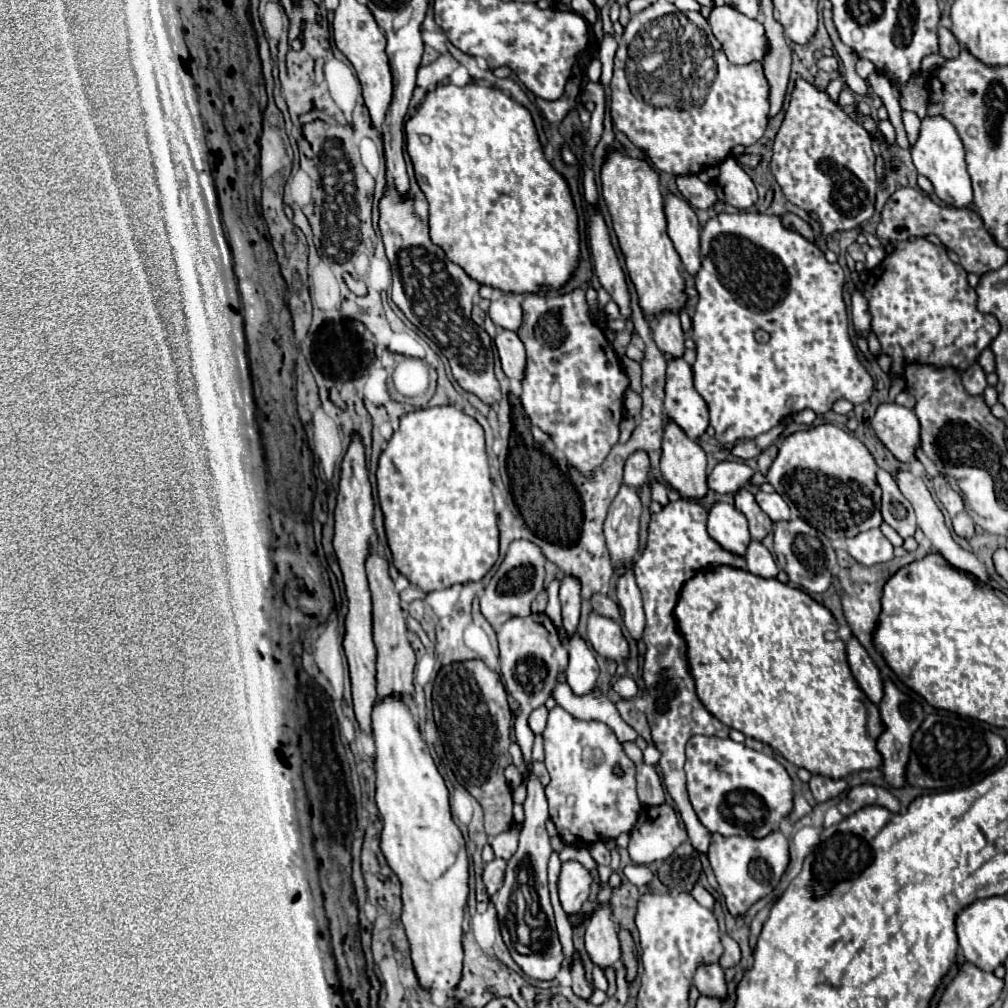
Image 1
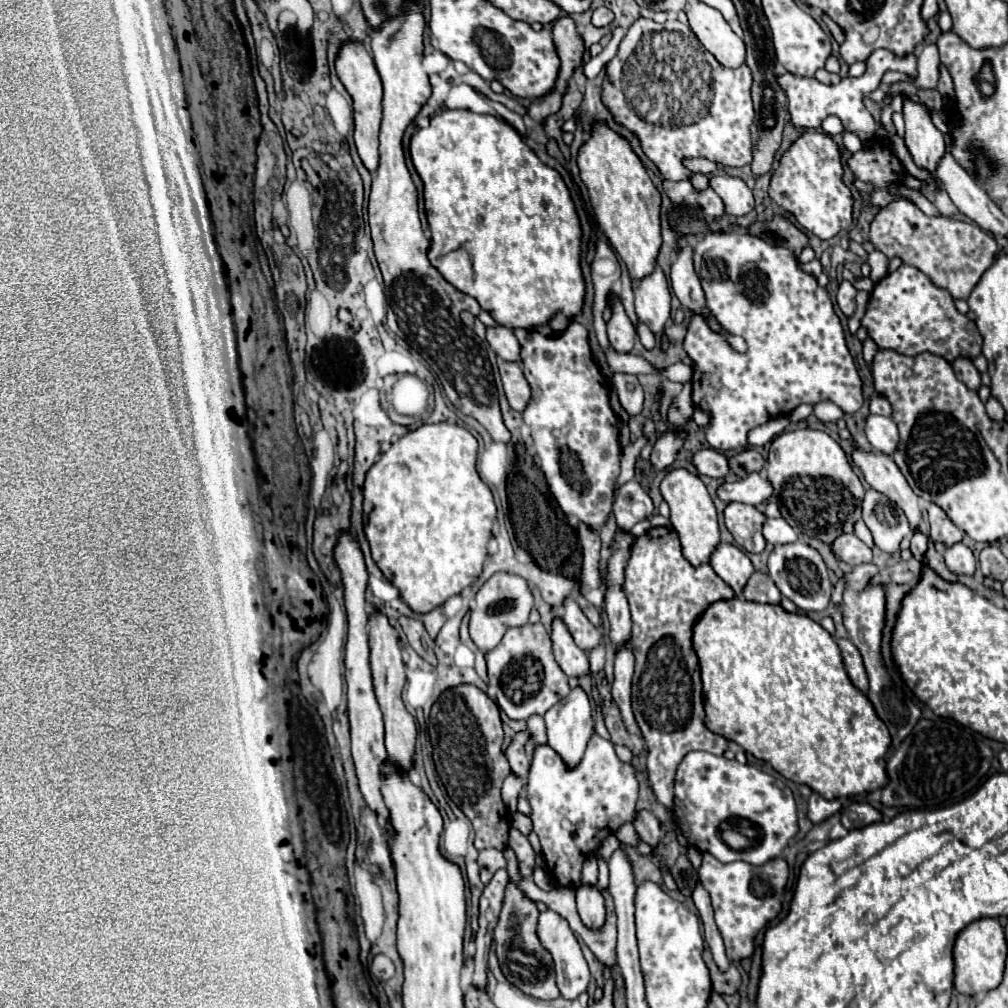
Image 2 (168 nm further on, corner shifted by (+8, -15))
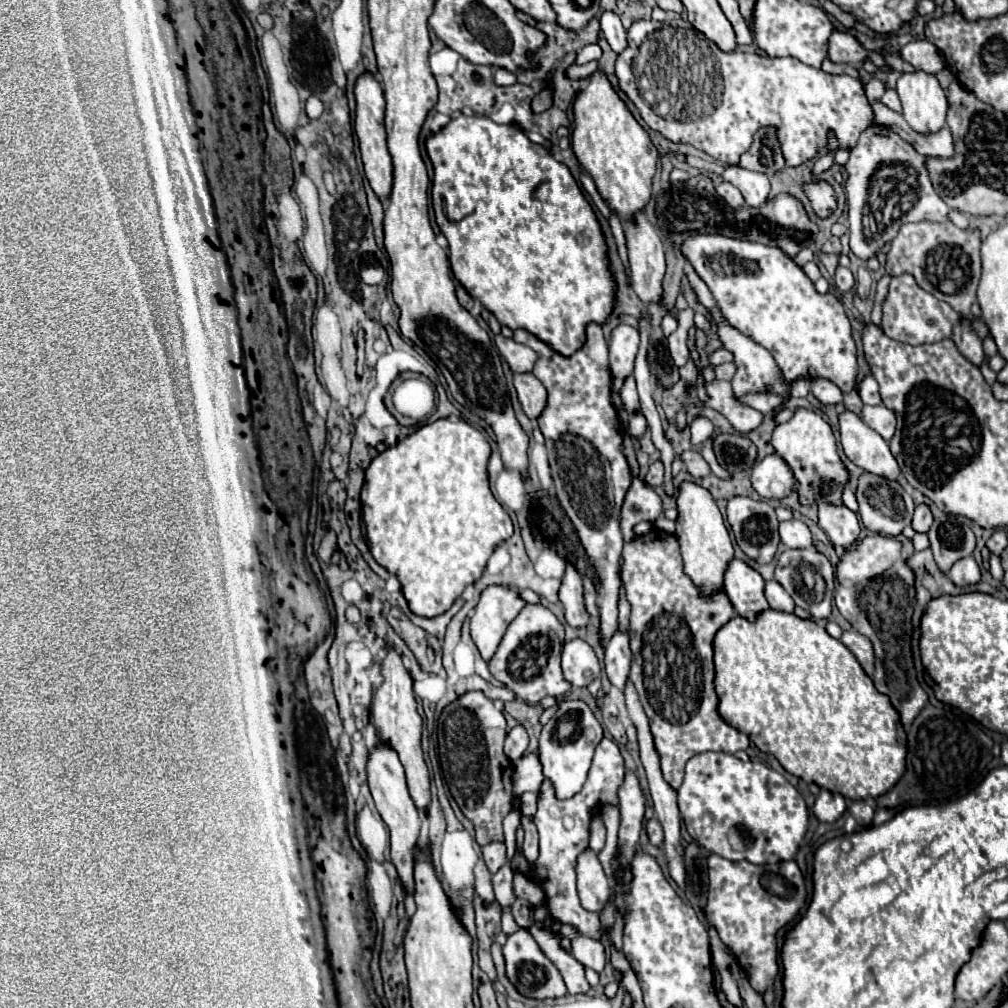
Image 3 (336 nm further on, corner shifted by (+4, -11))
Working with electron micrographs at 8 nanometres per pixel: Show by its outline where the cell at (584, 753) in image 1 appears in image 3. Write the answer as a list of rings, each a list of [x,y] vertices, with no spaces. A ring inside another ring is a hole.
[[[603,738],[595,748],[593,766],[589,770],[587,782],[585,782],[583,790],[577,792],[573,798],[559,800],[555,796],[551,780],[543,780],[541,790],[539,790],[539,810],[533,816],[533,822],[539,832],[539,858],[533,866],[527,864],[527,860],[523,856],[519,856],[519,858],[515,856],[511,862],[513,870],[519,868],[523,874],[531,874],[531,872],[535,874],[533,880],[545,892],[545,896],[547,896],[545,904],[555,920],[573,924],[581,934],[587,934],[595,940],[601,938],[603,928],[599,922],[599,914],[585,912],[579,904],[579,896],[577,896],[577,888],[575,888],[577,856],[589,848],[589,826],[591,826],[593,816],[607,804],[619,806],[617,792],[623,786],[625,772],[627,772],[625,760],[623,760],[617,744],[609,738]]]

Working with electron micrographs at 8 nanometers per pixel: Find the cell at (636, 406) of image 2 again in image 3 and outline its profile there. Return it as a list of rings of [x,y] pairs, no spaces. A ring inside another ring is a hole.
[[[635,410],[631,414],[631,418],[629,418],[629,436],[641,438],[641,434],[645,432],[645,428],[647,428],[647,420],[645,420],[643,412],[641,410]]]

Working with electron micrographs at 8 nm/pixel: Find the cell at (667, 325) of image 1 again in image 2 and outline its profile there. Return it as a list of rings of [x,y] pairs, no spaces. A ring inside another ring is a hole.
[[[655,264],[655,270],[649,276],[633,284],[635,312],[639,320],[645,322],[653,334],[661,334],[671,314],[671,294],[661,266]]]

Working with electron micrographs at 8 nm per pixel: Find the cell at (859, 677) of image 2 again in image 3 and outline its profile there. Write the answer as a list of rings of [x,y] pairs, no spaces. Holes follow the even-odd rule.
[[[849,630],[849,632],[843,632],[841,642],[855,654],[855,658],[859,660],[861,668],[865,670],[865,674],[867,674],[867,676],[873,676],[873,672],[875,672],[875,666],[873,666],[875,658],[873,658],[871,640],[865,638],[865,636],[861,636],[861,634],[855,632],[855,630]]]

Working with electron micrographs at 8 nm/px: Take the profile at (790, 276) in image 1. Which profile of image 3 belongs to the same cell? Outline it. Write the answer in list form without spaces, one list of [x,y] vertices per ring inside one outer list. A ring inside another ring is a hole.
[[[701,234],[685,240],[681,250],[695,268],[695,272],[713,292],[723,316],[745,336],[771,352],[787,384],[793,384],[799,378],[825,378],[837,384],[843,394],[855,388],[859,368],[855,356],[855,340],[851,336],[851,324],[843,304],[831,292],[819,294],[815,290],[815,284],[801,270],[801,266],[795,264],[795,260],[789,258],[781,248],[749,240],[737,240],[723,234]]]

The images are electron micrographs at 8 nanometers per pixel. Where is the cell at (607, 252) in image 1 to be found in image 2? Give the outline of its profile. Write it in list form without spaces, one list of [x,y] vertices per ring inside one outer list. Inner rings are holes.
[[[613,294],[611,298],[611,306],[613,306],[613,316],[607,322],[607,338],[609,344],[615,352],[631,352],[633,344],[635,344],[635,326],[631,324],[631,320],[627,318],[621,300],[617,298],[617,294]]]

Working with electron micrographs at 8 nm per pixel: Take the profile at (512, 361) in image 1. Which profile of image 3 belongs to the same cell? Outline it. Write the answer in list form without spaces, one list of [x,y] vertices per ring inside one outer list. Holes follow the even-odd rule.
[[[531,372],[513,374],[513,384],[515,384],[515,390],[519,394],[519,402],[521,402],[523,412],[531,420],[535,420],[545,408],[545,400],[547,400],[545,386]]]

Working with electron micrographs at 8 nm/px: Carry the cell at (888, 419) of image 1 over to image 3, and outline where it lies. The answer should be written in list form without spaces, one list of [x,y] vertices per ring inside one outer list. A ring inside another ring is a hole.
[[[863,406],[861,418],[869,428],[873,428],[877,434],[881,434],[881,438],[885,442],[889,442],[893,438],[895,416],[893,416],[893,412],[889,412],[889,408],[885,408],[885,406]]]

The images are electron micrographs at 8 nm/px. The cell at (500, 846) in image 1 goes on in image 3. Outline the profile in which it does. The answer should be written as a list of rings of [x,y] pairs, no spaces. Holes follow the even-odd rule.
[[[491,842],[487,846],[481,848],[483,852],[483,858],[485,858],[485,864],[489,868],[491,874],[495,874],[507,860],[505,860],[505,844],[503,842]]]

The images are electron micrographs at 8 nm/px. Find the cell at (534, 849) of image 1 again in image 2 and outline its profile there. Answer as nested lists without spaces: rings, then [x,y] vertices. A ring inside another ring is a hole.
[[[509,882],[505,890],[505,902],[503,902],[503,910],[499,916],[499,924],[495,928],[495,948],[497,948],[501,972],[513,986],[517,986],[527,996],[541,998],[541,1000],[553,1000],[553,998],[559,998],[561,994],[559,994],[559,988],[553,976],[553,958],[541,946],[537,932],[535,932],[537,916],[539,916],[539,910],[535,902],[529,900],[521,890],[517,890],[515,884]]]

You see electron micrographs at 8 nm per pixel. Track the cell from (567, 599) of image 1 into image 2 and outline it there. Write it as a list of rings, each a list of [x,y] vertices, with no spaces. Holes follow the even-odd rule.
[[[555,618],[553,620],[553,652],[555,652],[555,660],[561,666],[561,670],[569,676],[569,678],[581,678],[591,674],[589,670],[589,658],[587,652],[581,650],[575,640],[571,638],[569,630],[565,628],[565,624]]]

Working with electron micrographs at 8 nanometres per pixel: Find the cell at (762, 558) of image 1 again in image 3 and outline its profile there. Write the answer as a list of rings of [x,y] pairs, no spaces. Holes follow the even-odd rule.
[[[777,580],[765,582],[765,598],[773,610],[783,610],[783,612],[793,612],[795,604],[793,598],[785,592],[785,588]]]

